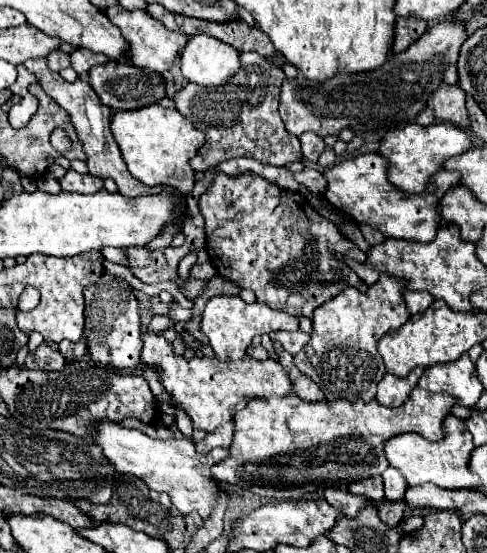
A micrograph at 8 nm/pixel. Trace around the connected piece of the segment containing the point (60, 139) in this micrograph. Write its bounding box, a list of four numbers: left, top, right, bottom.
[50,128,70,150]

